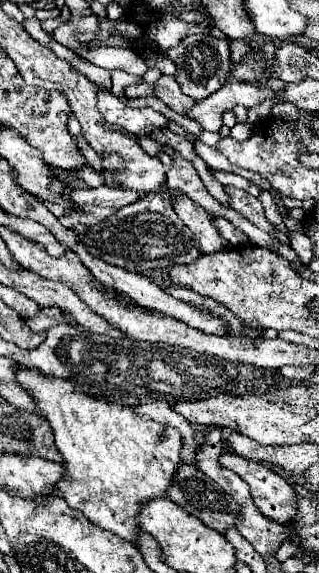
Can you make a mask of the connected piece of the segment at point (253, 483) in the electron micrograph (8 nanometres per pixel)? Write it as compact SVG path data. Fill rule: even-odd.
M223 452L219 456L219 464L233 470L249 484L253 504L265 518L281 524L289 524L293 520L297 512L293 508L297 506L297 492L287 484L285 478L265 464L241 458L231 452Z

